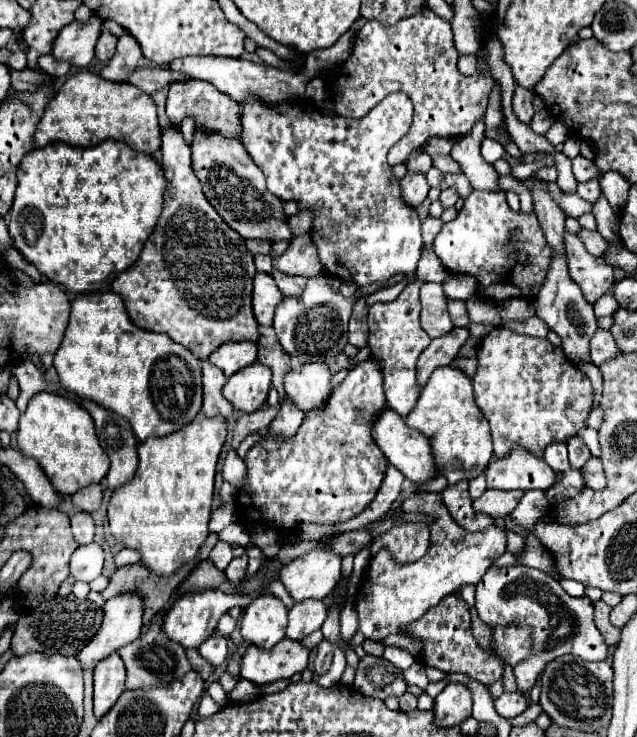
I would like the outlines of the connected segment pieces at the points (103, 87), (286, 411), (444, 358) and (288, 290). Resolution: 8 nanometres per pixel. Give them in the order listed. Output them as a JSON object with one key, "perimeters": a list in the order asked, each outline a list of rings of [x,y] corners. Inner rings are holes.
{"perimeters":[[[[88,70],[78,72],[68,78],[46,104],[44,116],[34,132],[34,148],[42,148],[52,140],[80,148],[100,144],[104,140],[118,140],[126,142],[136,152],[154,154],[160,148],[156,104],[146,92],[140,92],[140,88],[128,82],[110,82]]],[[[284,400],[278,416],[268,426],[266,434],[268,434],[268,438],[290,438],[292,434],[298,432],[302,420],[304,420],[304,414],[300,410],[296,410],[290,400]]],[[[426,348],[420,354],[420,364],[418,364],[418,380],[420,386],[424,386],[430,378],[430,374],[440,368],[440,366],[448,366],[452,364],[452,360],[456,358],[460,348]]],[[[276,268],[272,272],[272,278],[276,280],[276,284],[278,284],[278,288],[280,288],[280,292],[284,296],[296,296],[298,298],[304,292],[306,284],[308,284],[308,278],[302,278],[302,276],[284,276],[282,272],[276,272]]]]}

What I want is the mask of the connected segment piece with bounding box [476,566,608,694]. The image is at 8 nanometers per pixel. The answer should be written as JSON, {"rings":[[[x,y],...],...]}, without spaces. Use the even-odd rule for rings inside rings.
{"rings":[[[508,566],[508,568],[490,568],[484,574],[484,580],[480,580],[480,584],[476,584],[476,610],[480,620],[490,628],[508,628],[508,626],[518,626],[518,628],[528,628],[530,632],[530,654],[518,662],[514,666],[514,678],[516,678],[516,686],[522,694],[530,692],[532,686],[536,684],[540,672],[544,670],[544,664],[548,664],[550,660],[562,656],[562,654],[572,654],[572,656],[580,656],[582,660],[604,660],[608,654],[608,646],[604,644],[600,632],[594,626],[594,604],[588,596],[582,598],[572,598],[568,596],[560,582],[556,582],[552,576],[544,574],[542,570],[536,568],[528,568],[528,566]]]}

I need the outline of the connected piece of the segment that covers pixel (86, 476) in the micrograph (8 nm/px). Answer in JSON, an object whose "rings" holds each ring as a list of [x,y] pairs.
{"rings":[[[38,392],[36,396],[30,398],[26,412],[20,416],[18,448],[22,454],[34,458],[40,464],[40,468],[44,470],[44,474],[48,476],[48,480],[52,482],[52,486],[56,488],[58,494],[74,494],[80,488],[98,484],[108,472],[108,456],[104,456],[104,450],[100,448],[100,444],[96,440],[92,416],[88,414],[88,410],[80,402],[54,394],[54,392]]]}

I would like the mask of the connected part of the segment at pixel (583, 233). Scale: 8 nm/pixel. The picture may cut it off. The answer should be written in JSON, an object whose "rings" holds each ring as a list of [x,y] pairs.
{"rings":[[[582,228],[582,230],[578,232],[578,238],[582,240],[584,248],[586,248],[590,254],[594,254],[594,256],[602,256],[602,254],[606,252],[606,248],[608,248],[608,242],[606,242],[598,232],[590,232],[590,230],[586,230],[586,228]]]}

